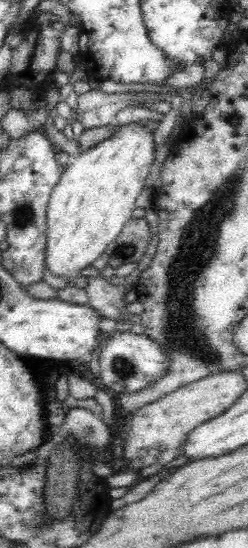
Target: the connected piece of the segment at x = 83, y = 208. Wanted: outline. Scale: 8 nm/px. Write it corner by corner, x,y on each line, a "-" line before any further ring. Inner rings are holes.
138,122
120,126
120,129
110,139
101,141
98,145
85,150
76,159
72,159
67,164
67,169
63,172
62,179
54,186
49,202
47,203
44,268
48,269
53,276
61,277
62,279
66,279
66,281
72,281
73,277
80,276
80,272
83,269
92,266
93,262
105,252
107,245
110,245
118,237
126,222
132,218
132,211
135,209
134,201
136,201
136,197
140,194
142,187
145,186
144,181
148,177
152,161
154,161
154,136
152,136
152,132
148,132
146,128
142,128

